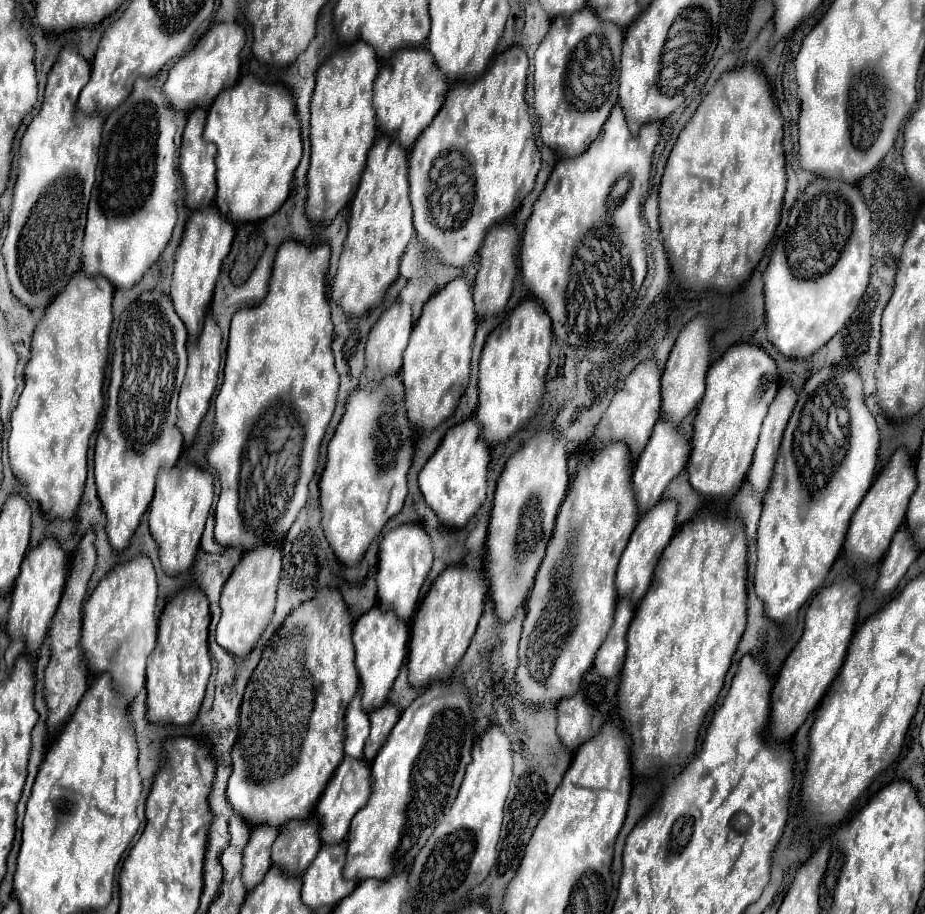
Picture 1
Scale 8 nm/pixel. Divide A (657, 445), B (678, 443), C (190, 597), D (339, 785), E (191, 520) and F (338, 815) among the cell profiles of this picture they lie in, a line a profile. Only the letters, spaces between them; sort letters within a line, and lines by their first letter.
A B
C
D F
E

